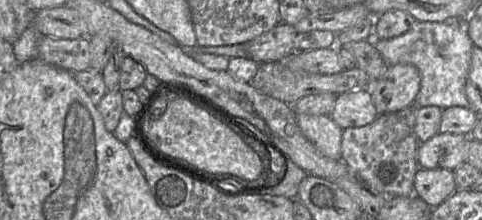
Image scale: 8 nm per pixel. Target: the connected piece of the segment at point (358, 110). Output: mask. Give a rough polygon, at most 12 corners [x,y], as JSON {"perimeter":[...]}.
{"perimeter":[[368,87],[336,95],[330,117],[342,129],[379,115]]}

